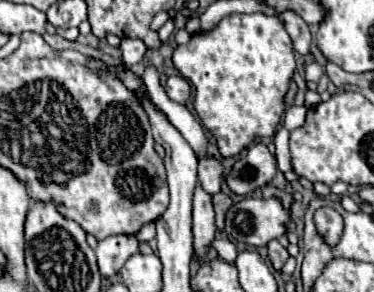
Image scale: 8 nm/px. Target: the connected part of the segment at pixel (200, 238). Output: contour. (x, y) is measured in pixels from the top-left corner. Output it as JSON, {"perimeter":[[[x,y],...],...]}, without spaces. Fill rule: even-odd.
{"perimeter":[[[198,184],[194,190],[192,222],[194,222],[194,252],[200,256],[206,252],[206,248],[216,236],[212,196],[202,188],[202,184]]]}

